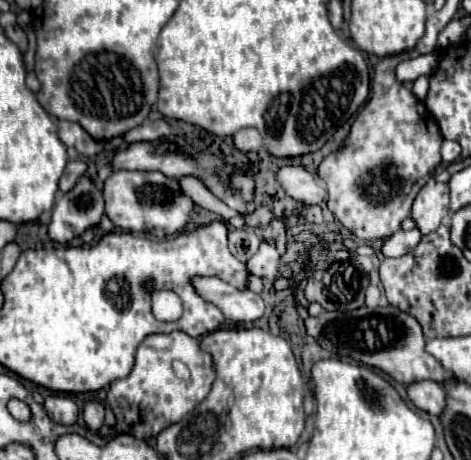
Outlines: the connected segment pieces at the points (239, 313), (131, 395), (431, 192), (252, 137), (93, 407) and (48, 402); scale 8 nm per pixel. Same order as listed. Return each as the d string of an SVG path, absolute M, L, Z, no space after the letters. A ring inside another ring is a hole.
M197 275L195 279L191 279L191 285L195 287L199 297L215 303L215 307L223 311L225 319L233 323L253 323L265 313L263 299L257 293L249 289L239 291L237 287L219 277Z
M183 331L147 335L137 347L133 371L125 379L113 381L107 393L107 405L117 417L117 433L129 433L137 439L157 437L159 431L191 413L209 395L213 381L215 363L211 355L201 349L199 339ZM175 363L187 367L185 377L177 373Z
M429 179L427 185L419 191L417 199L413 201L411 219L415 221L417 229L427 235L435 231L443 215L449 213L449 187L447 183L437 183L435 179Z
M241 129L233 135L233 143L239 151L259 151L261 149L261 137L255 129Z
M89 401L83 406L83 419L91 431L97 431L105 423L105 407L103 402Z
M51 395L45 399L45 411L55 423L63 425L73 425L77 423L79 417L79 407L75 405L75 400L70 396Z

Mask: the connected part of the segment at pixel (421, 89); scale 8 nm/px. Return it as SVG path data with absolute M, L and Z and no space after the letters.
M421 75L421 77L413 83L413 95L423 101L423 99L427 97L427 93L429 93L429 77Z

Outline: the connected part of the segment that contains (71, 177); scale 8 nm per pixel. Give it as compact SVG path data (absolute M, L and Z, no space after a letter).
M79 159L77 161L69 161L67 169L65 169L65 173L63 173L61 181L59 181L59 189L61 191L69 191L75 185L75 181L85 173L85 169L87 169L87 165L83 161L79 161Z

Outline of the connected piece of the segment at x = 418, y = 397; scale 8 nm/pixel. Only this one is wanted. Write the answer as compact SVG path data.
M415 381L407 385L407 395L417 409L429 415L439 415L445 407L445 393L435 381Z

